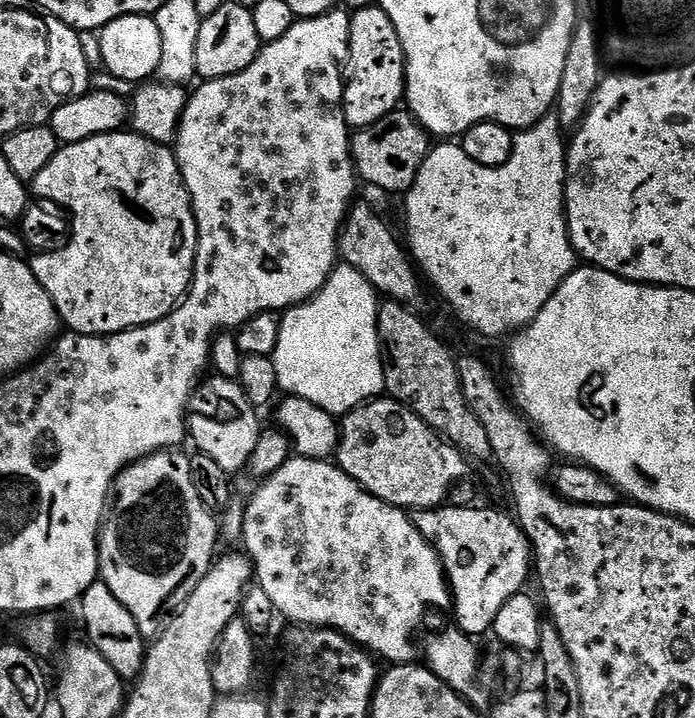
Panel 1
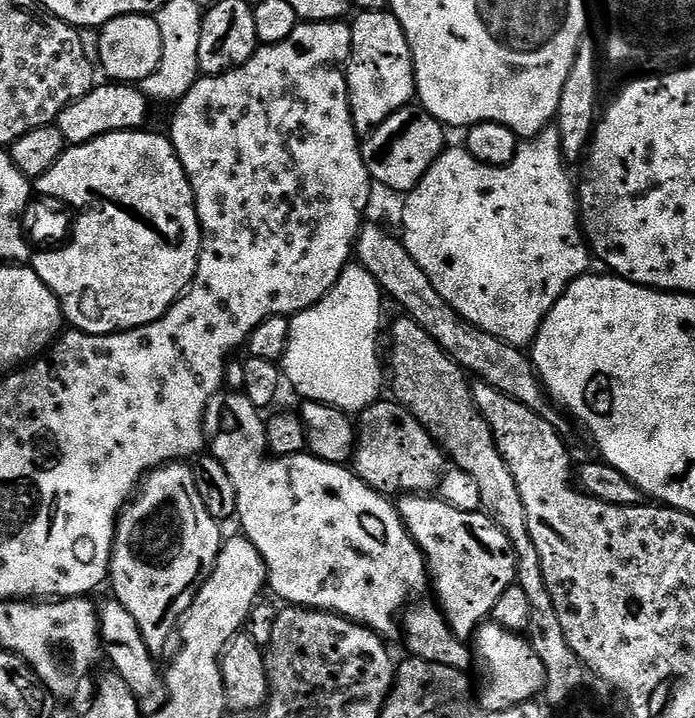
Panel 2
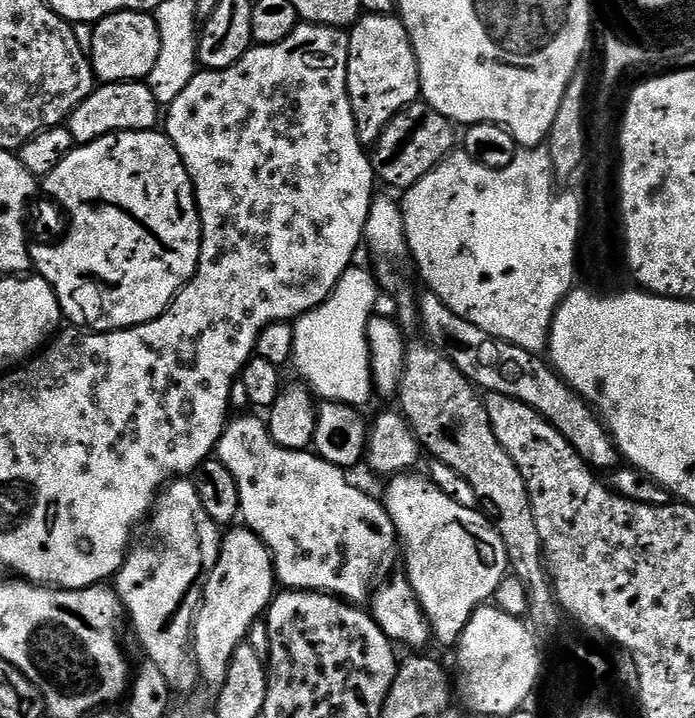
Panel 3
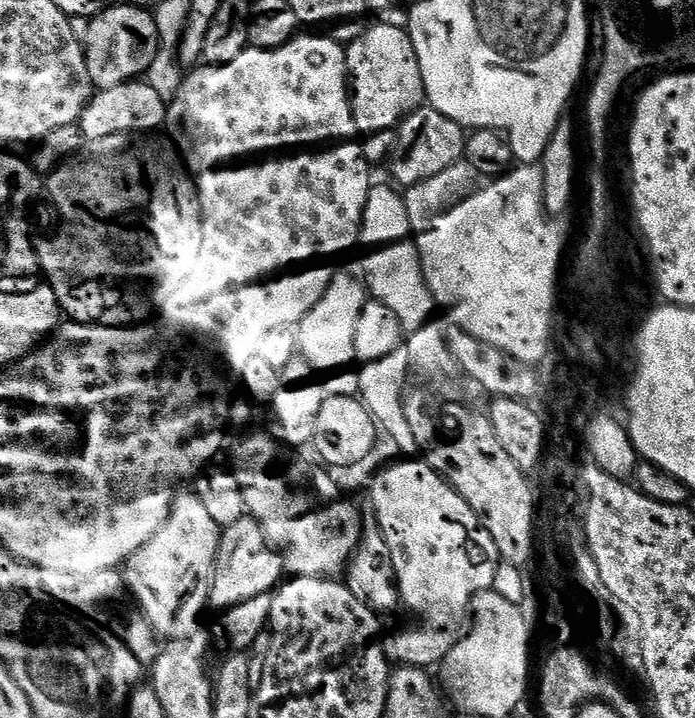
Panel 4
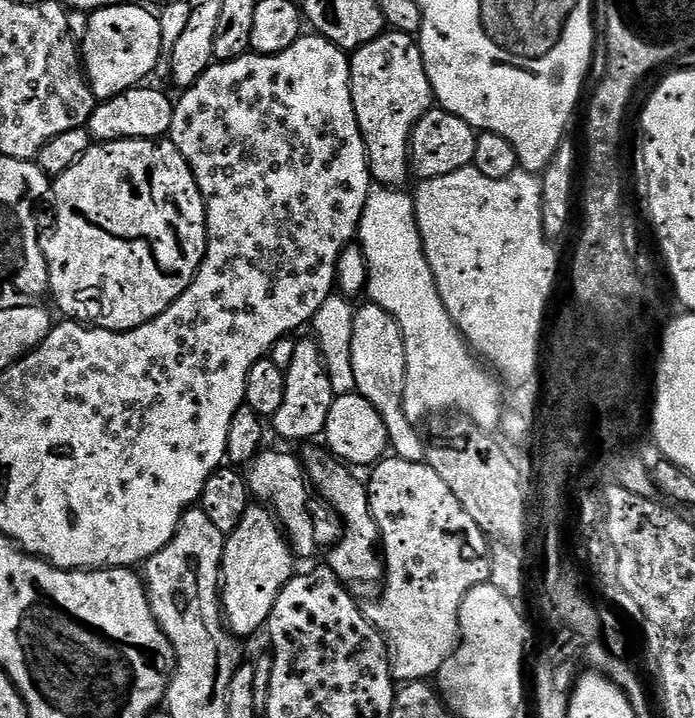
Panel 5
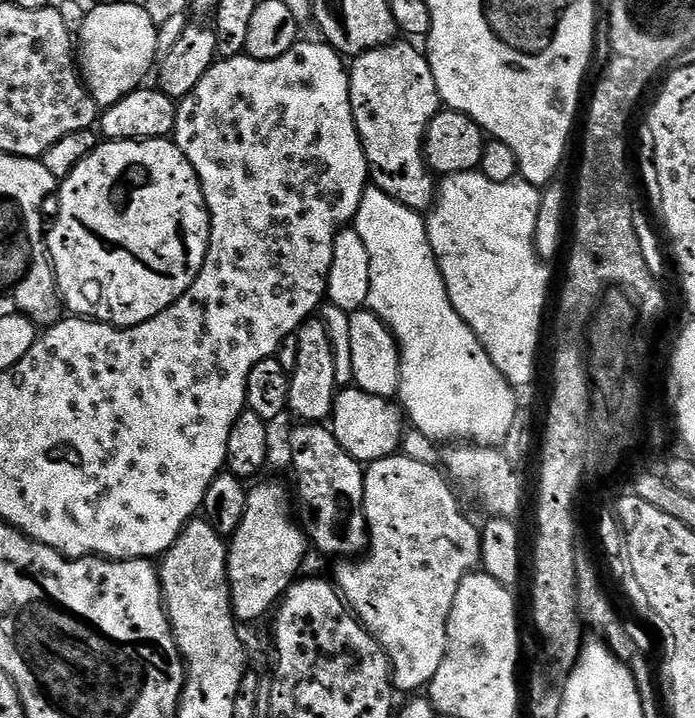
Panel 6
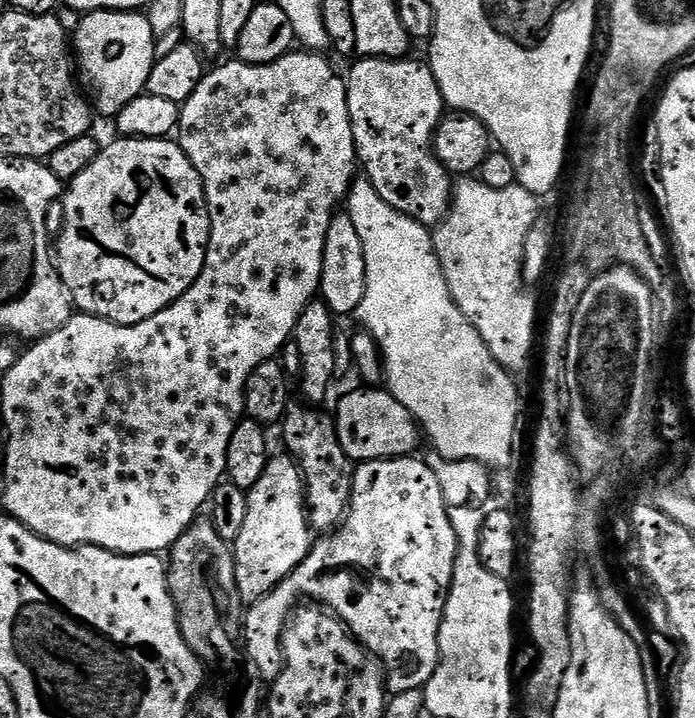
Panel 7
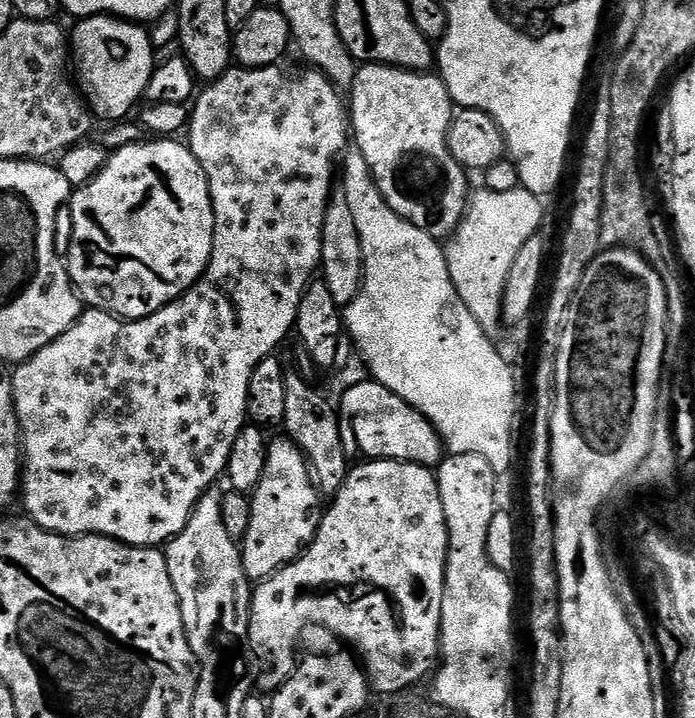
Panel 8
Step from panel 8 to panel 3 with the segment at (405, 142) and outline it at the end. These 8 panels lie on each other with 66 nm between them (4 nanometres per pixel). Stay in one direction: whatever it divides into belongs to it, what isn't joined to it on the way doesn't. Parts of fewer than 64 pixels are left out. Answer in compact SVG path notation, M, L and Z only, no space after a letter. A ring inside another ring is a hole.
M361 15L348 37L348 97L361 145L375 145L393 116L421 96L418 62L403 20L395 15Z

